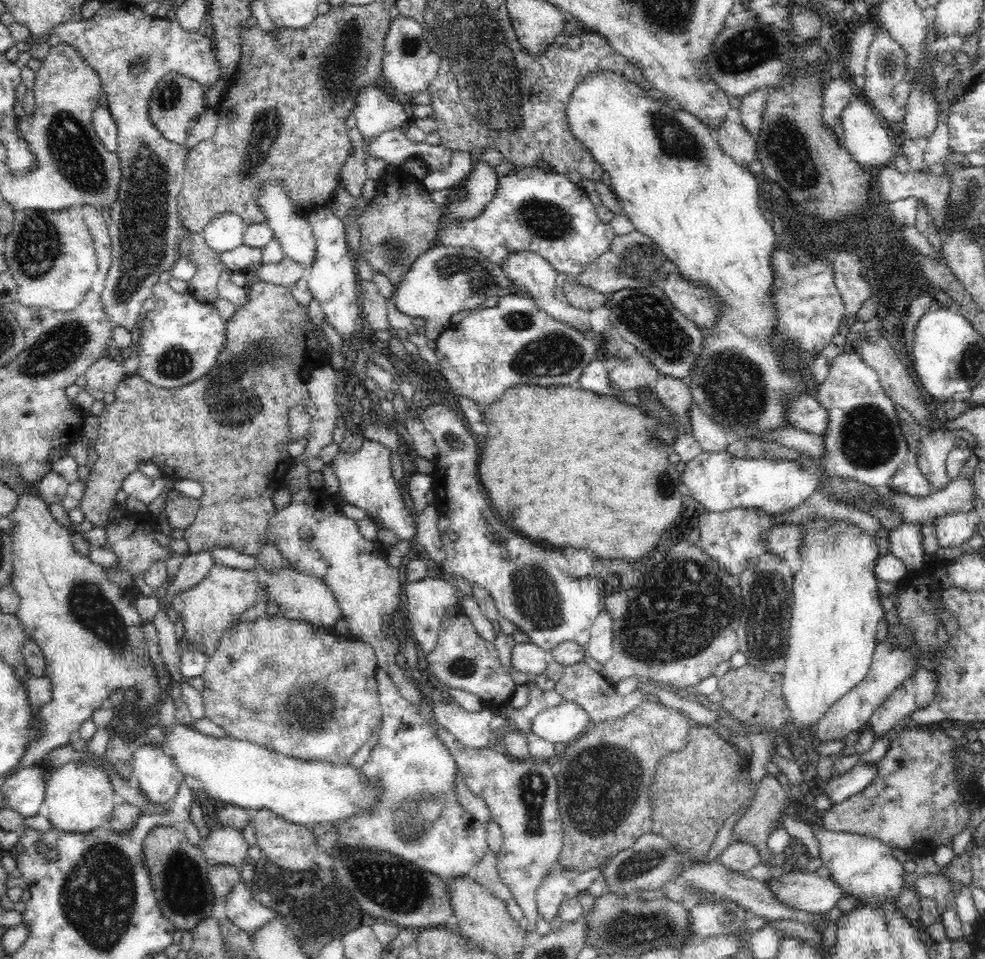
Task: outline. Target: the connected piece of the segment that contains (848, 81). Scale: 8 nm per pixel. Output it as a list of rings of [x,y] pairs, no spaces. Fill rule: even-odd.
[[[846,74],[841,78],[830,80],[830,84],[825,86],[823,92],[823,123],[831,130],[834,130],[841,110],[853,98],[854,85],[852,79]]]

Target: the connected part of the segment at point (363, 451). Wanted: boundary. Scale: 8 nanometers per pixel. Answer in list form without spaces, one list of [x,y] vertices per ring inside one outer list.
[[[365,438],[360,450],[353,453],[339,451],[330,465],[340,481],[339,492],[345,502],[366,511],[370,519],[374,518],[376,526],[390,528],[402,540],[414,540],[417,532],[416,515],[406,509],[402,493],[392,477],[390,454],[386,446]]]

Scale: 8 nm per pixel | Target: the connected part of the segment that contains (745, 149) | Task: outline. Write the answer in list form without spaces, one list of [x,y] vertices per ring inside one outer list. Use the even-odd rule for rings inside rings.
[[[726,119],[715,130],[723,154],[731,156],[741,167],[749,167],[757,159],[757,138],[740,124]]]

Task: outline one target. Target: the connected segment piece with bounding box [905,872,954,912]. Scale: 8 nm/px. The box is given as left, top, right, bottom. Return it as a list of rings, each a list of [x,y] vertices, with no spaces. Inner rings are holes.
[[[942,872],[922,875],[906,873],[905,883],[910,883],[910,885],[914,883],[916,891],[918,891],[921,897],[930,897],[936,900],[942,912],[948,908],[953,908],[954,899],[952,901],[947,899],[950,890],[952,890],[952,884],[950,879],[942,874]]]

